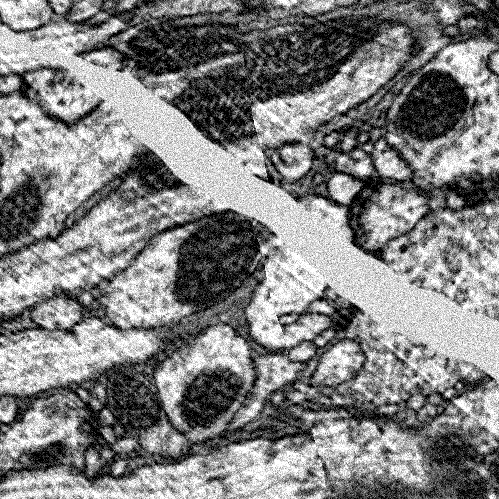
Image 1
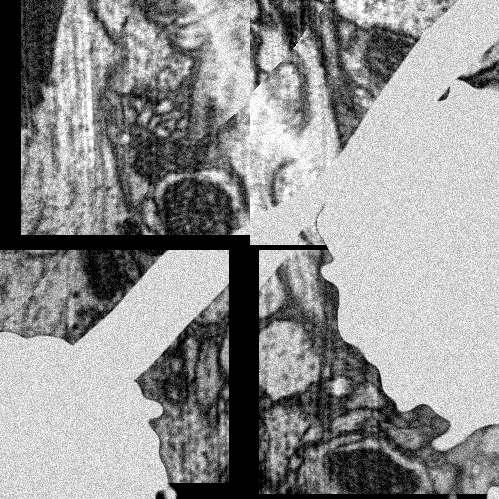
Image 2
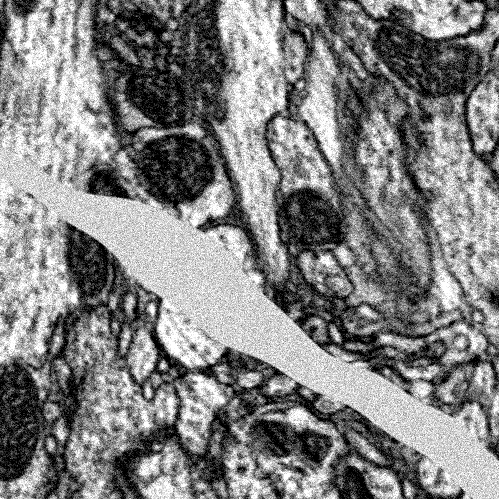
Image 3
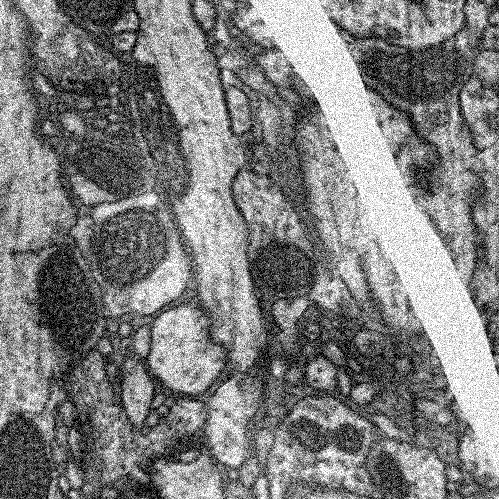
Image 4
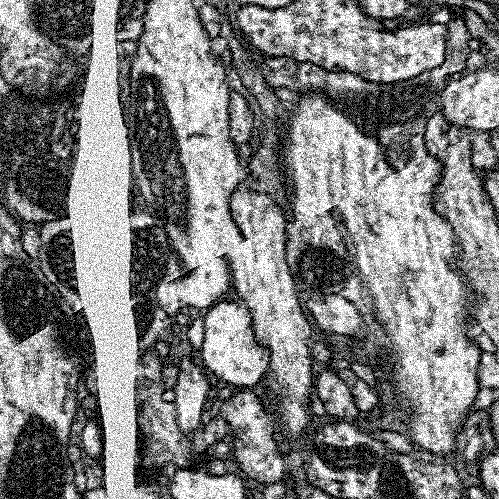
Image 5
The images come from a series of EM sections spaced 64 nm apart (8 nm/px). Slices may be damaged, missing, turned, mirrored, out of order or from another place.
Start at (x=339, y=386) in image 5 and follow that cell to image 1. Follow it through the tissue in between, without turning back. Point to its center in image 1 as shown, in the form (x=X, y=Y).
(x=389, y=164)

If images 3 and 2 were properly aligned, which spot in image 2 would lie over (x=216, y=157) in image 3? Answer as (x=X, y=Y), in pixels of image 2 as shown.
(x=235, y=206)

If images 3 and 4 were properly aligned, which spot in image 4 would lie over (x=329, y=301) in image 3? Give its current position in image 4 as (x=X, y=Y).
(x=337, y=323)

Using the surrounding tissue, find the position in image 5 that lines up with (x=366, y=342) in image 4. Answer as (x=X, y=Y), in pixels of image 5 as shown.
(x=379, y=362)

